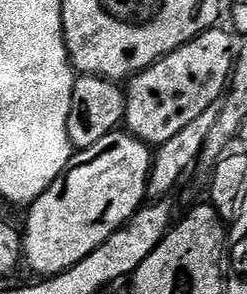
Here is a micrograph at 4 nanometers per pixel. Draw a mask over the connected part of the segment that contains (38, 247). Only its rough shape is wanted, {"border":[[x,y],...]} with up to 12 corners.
{"border":[[125,129],[71,155],[29,204],[25,266],[58,275],[147,202]]}

